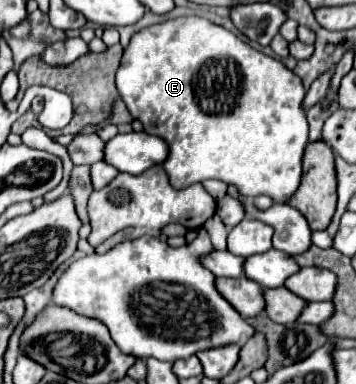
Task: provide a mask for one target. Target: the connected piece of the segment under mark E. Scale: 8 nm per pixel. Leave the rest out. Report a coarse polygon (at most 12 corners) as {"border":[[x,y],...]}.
{"border":[[223,26],[139,30],[117,90],[209,178],[285,202],[309,138],[301,78]]}

